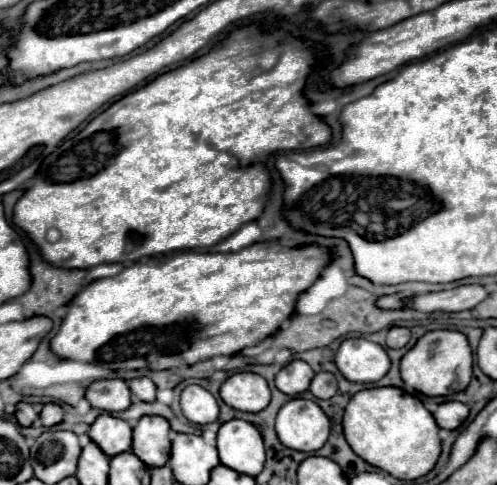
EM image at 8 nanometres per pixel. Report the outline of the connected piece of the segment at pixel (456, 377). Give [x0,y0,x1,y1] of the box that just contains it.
[401,330,473,396]

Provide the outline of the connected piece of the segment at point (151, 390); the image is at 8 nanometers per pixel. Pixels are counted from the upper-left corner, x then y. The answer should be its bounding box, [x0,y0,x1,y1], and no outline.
[127,378,155,402]

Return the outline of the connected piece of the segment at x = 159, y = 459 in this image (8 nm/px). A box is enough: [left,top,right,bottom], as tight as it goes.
[133,416,171,468]

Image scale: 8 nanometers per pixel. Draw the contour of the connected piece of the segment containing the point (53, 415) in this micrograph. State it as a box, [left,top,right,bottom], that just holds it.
[41,404,63,428]

